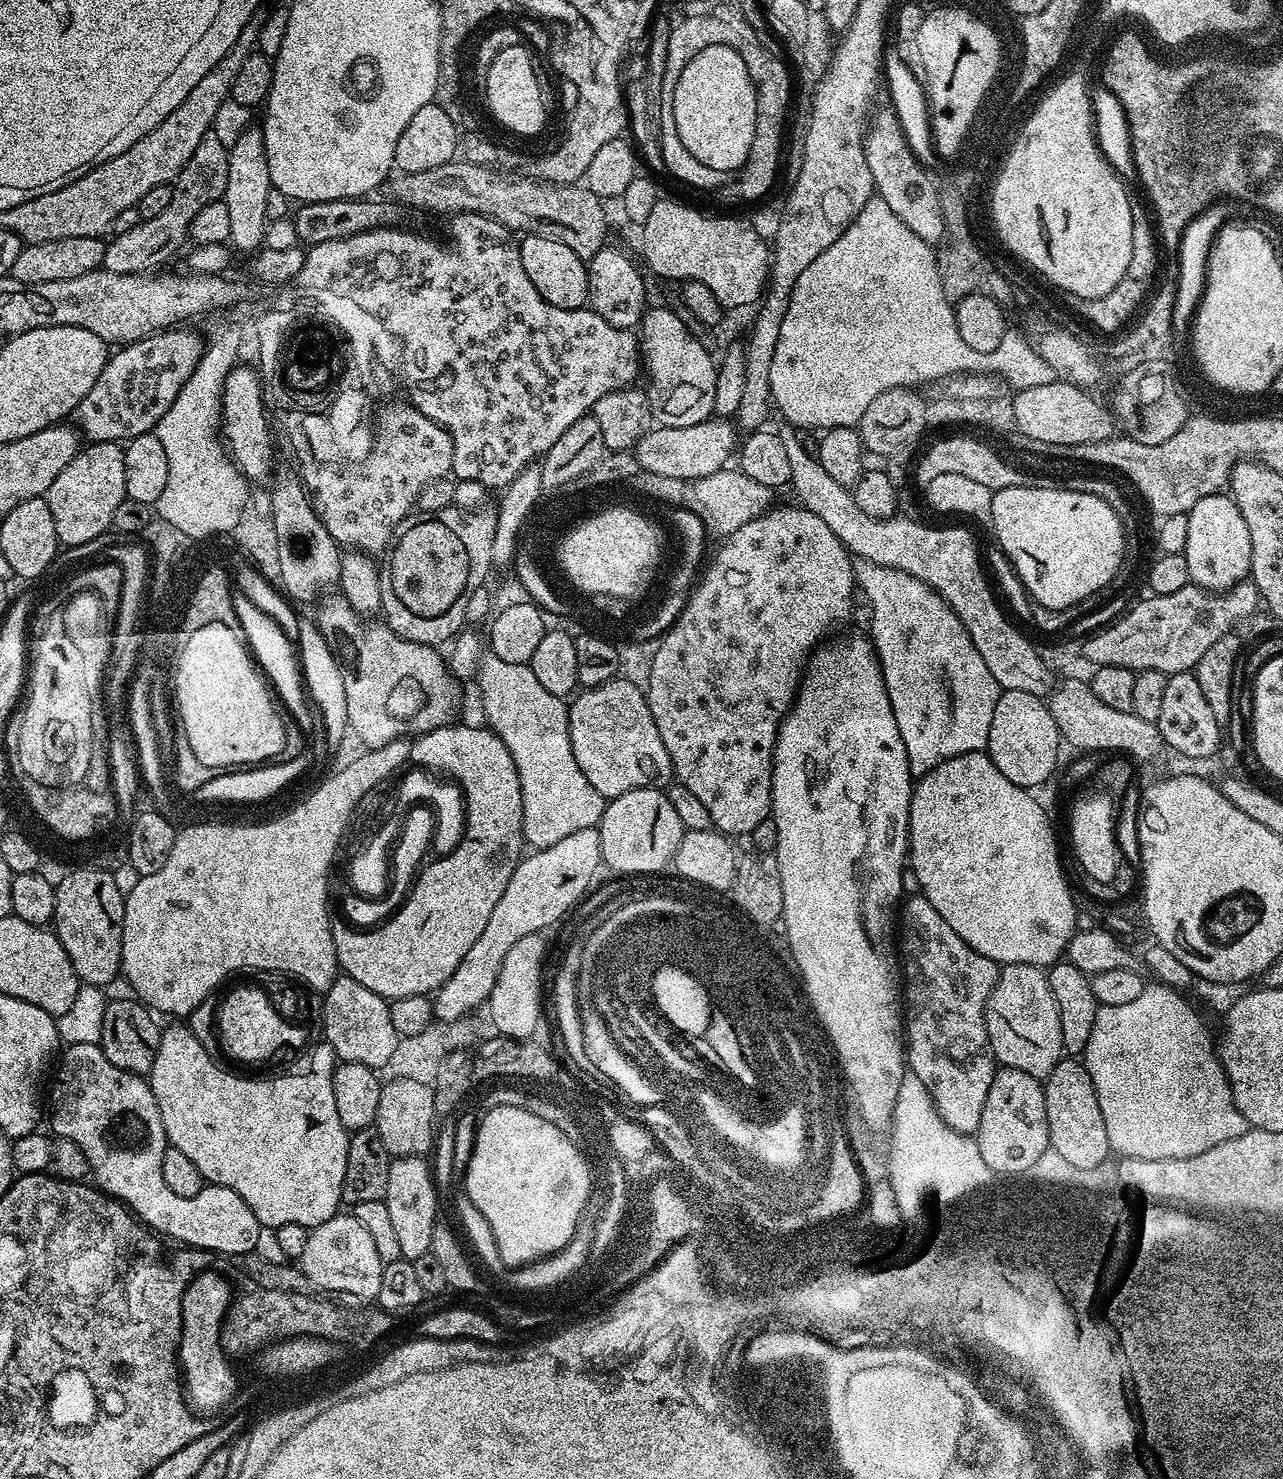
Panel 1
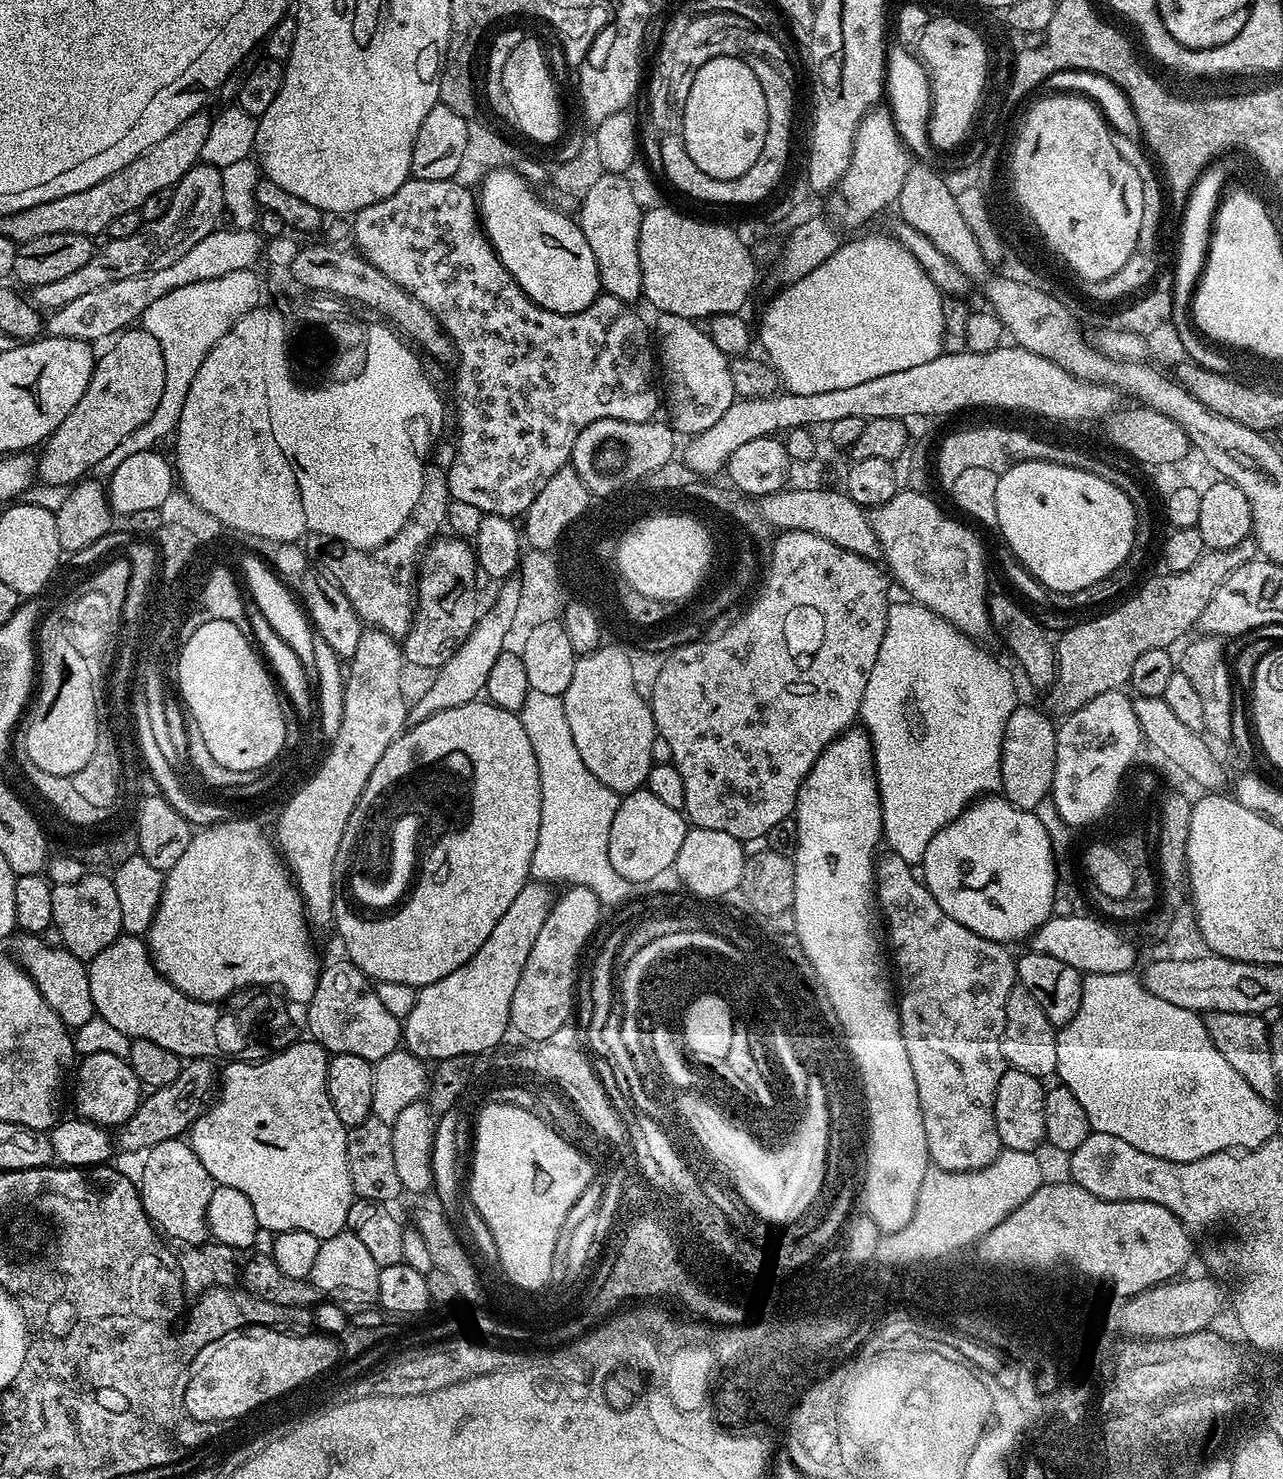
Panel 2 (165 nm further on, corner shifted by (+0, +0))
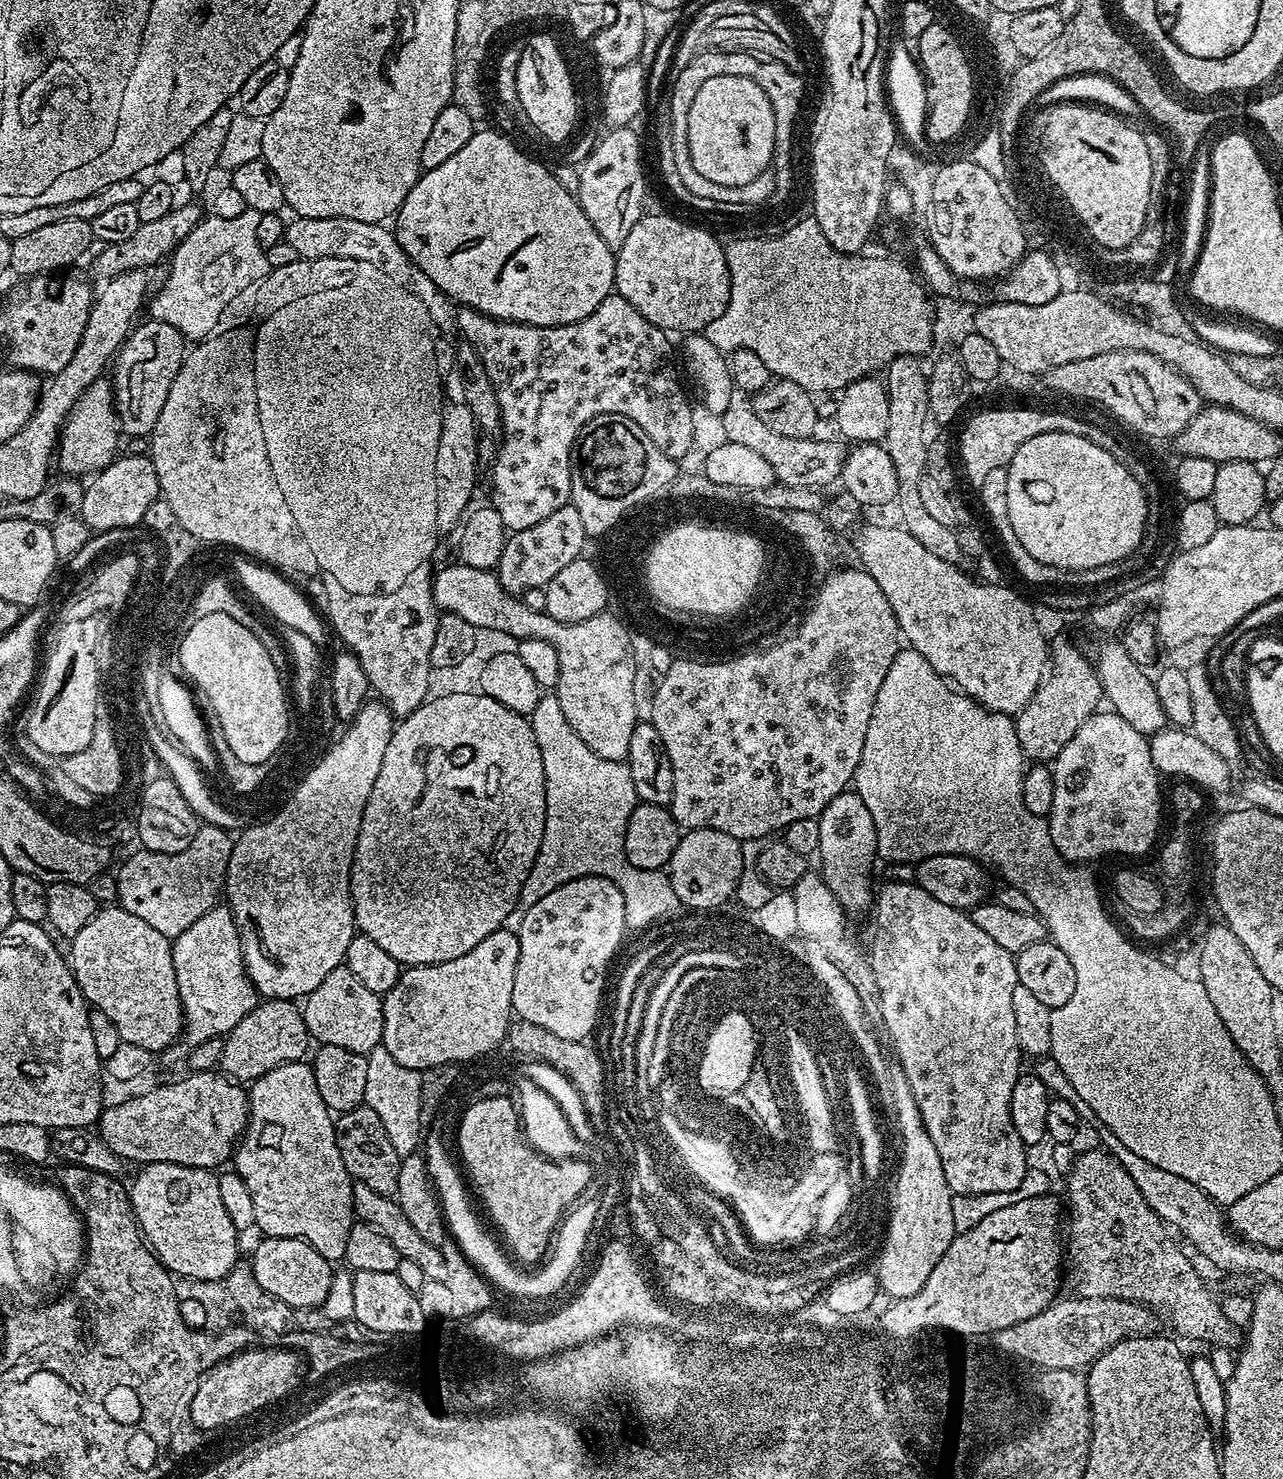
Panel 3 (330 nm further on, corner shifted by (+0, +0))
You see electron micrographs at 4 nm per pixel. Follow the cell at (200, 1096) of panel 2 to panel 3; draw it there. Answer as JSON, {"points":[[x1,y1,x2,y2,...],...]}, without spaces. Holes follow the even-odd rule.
{"points":[[265,999,257,1003,254,1010,246,1014,223,1041,219,1071,237,1082,257,1080,278,1066,295,1064,309,1055,310,1037,303,1011,295,1001,290,1000]]}

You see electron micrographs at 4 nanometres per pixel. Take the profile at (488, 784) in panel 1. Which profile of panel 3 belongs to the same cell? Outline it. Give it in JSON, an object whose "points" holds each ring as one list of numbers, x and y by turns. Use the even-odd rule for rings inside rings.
{"points":[[483,692,478,694,453,694,447,695,446,698,425,700,424,703,418,706,418,710,414,710,410,715,403,717,395,725,390,738,390,746,386,746,384,765,382,770,378,770,378,782,374,786,372,796,369,798,366,810,362,814,362,826,358,834,358,842,356,843,354,858,352,859,352,869,350,870,350,890,353,893,352,909,356,915,356,927,359,935,370,938,370,942,378,942,378,946,382,946,382,950,386,950,386,954,390,954,390,958,394,958,402,966,441,964,442,962,450,962,454,958,462,958,462,954,474,950,474,946,478,946,478,942,482,942,482,938,486,938,490,934,497,932,499,928,505,927,509,923,508,915,514,910,517,911,520,895,522,894,522,886,530,874,532,863,538,858,538,850,542,846,542,834,545,830,546,782,544,781,544,767,542,766,542,754,538,750,538,742,534,738,534,730,529,717,519,716,514,710,506,710,506,706,502,706,502,702,494,702,494,698,485,696],[476,712,492,712,492,720,488,716,476,716]]}

